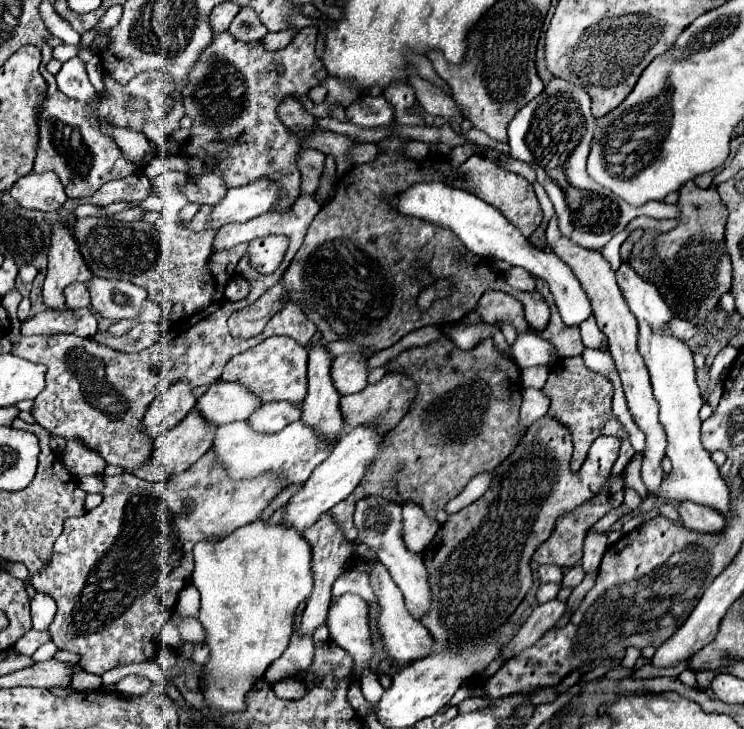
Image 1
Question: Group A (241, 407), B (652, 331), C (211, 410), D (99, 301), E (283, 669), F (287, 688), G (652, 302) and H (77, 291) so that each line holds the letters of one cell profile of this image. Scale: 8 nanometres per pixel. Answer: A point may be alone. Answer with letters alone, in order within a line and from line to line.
A C
B G
D
E
F
H

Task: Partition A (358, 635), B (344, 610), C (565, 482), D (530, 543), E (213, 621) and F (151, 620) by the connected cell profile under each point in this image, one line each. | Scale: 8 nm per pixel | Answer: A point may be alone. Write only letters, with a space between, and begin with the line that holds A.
A B
C D
E
F

